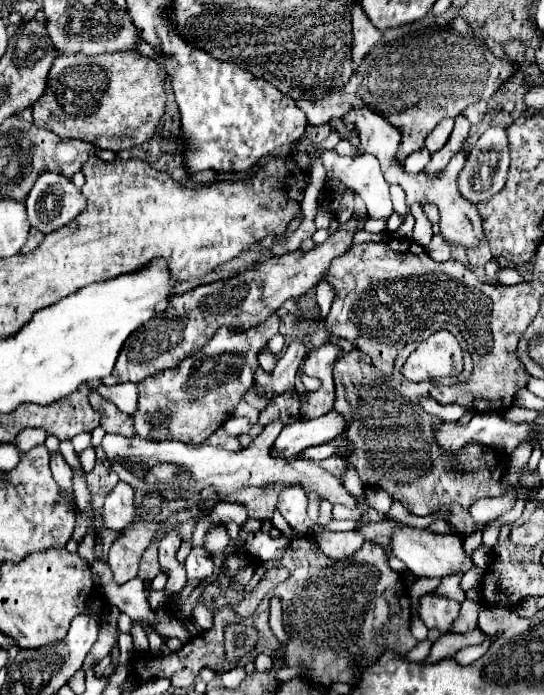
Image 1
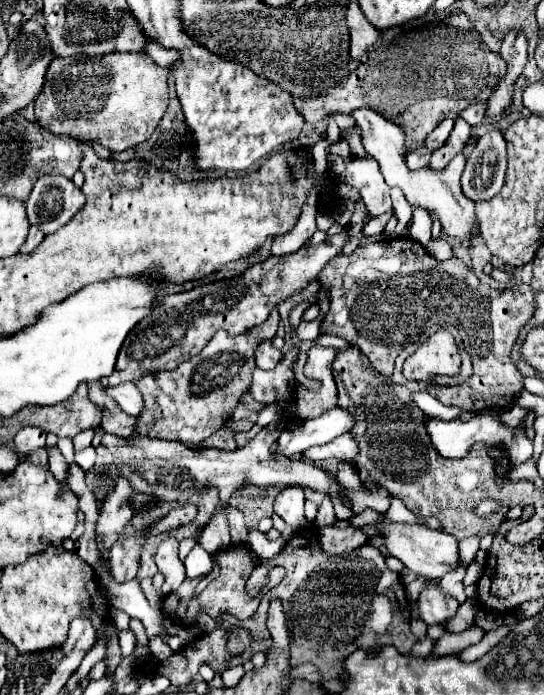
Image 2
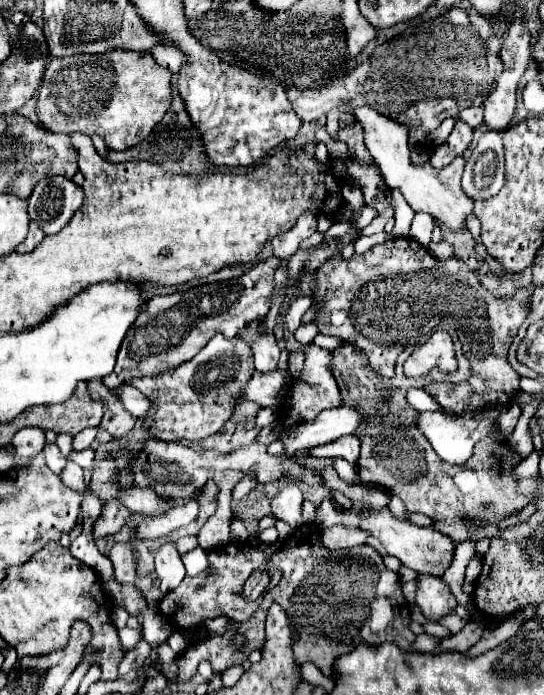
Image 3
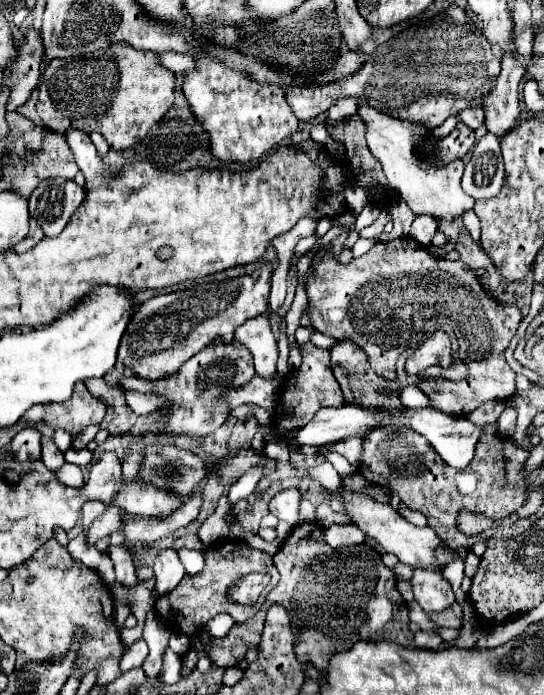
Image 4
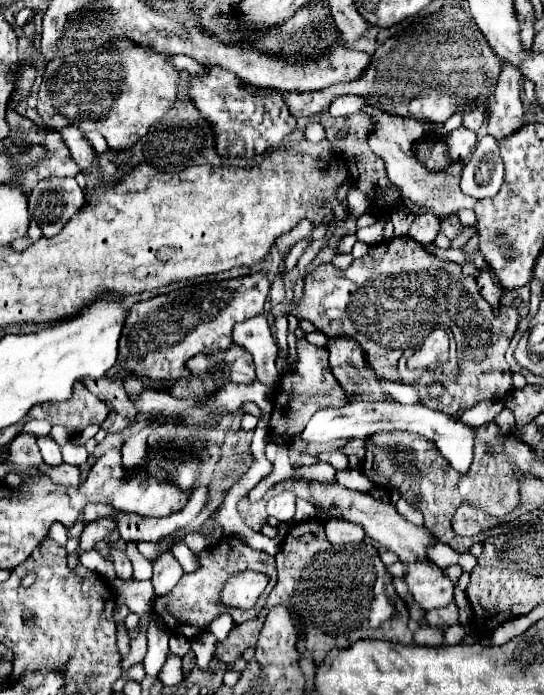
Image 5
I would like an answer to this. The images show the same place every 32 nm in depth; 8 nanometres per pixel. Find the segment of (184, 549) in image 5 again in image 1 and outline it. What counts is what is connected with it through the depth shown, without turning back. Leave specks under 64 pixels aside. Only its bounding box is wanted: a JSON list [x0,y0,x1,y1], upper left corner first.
[184,548,214,580]

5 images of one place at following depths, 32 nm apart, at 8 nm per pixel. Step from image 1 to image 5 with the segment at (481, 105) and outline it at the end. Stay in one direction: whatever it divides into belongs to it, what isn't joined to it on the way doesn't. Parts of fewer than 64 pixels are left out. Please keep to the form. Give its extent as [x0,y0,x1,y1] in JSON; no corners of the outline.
[464,108,484,132]

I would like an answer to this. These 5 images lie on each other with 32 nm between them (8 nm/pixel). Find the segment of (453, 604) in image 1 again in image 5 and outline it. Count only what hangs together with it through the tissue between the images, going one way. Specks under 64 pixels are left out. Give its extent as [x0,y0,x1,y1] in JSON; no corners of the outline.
[404,562,452,608]

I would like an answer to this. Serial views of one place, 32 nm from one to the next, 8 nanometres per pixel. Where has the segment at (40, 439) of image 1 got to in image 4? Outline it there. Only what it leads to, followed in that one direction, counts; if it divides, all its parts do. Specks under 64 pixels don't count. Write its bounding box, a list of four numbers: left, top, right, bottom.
[10,428,40,462]

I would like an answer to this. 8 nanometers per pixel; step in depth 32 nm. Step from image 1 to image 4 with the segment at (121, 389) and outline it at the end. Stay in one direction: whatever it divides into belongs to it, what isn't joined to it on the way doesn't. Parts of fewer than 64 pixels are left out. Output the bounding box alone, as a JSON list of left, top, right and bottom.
[126,392,166,416]

